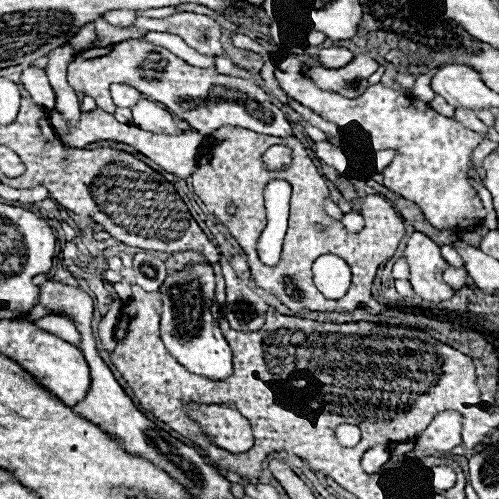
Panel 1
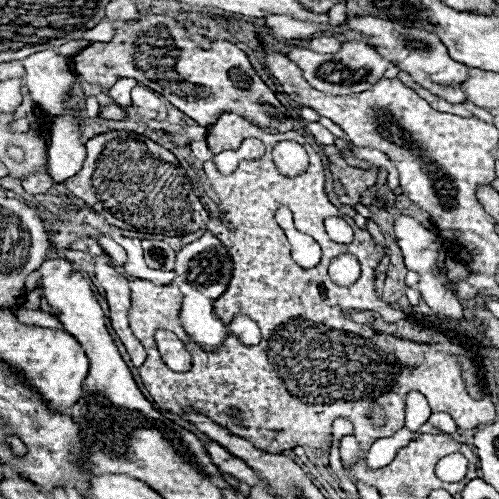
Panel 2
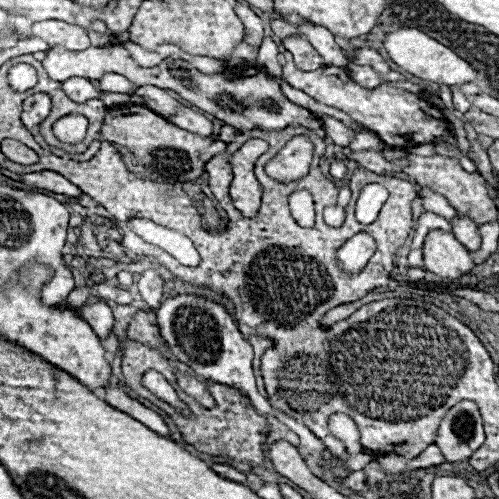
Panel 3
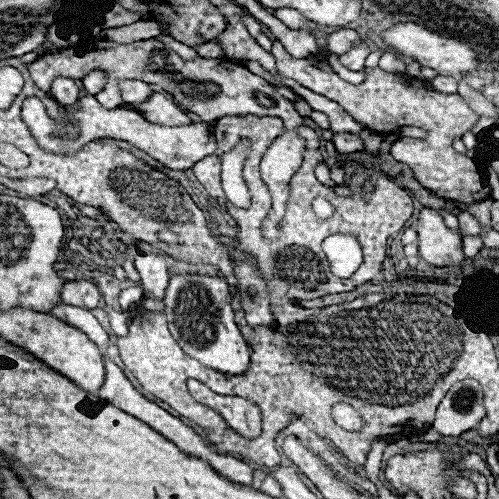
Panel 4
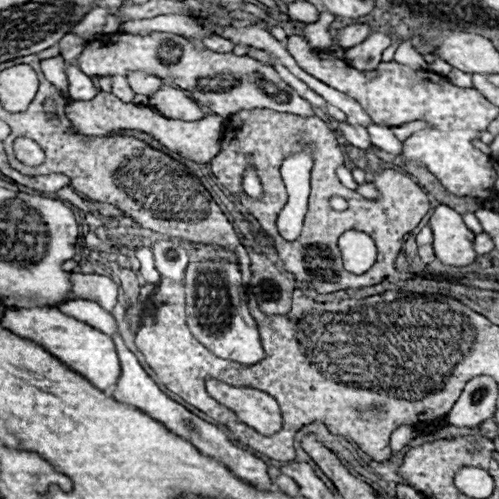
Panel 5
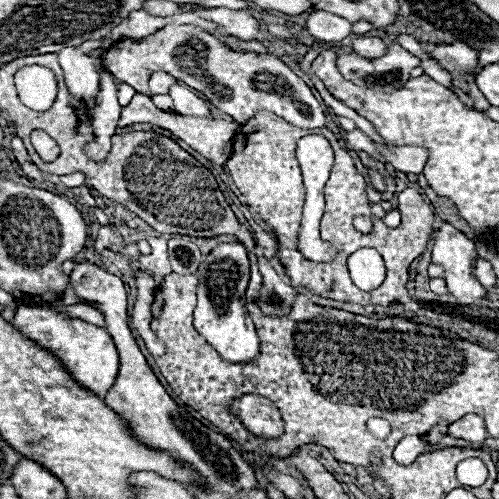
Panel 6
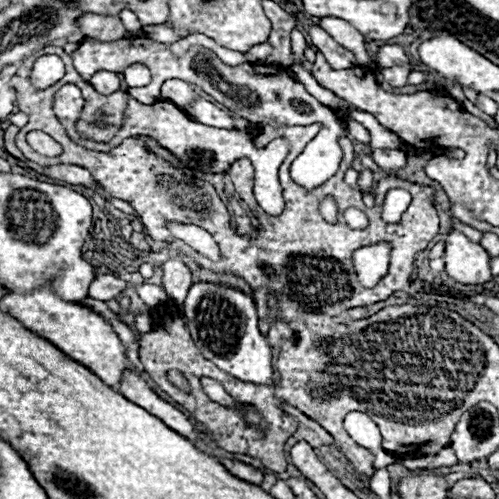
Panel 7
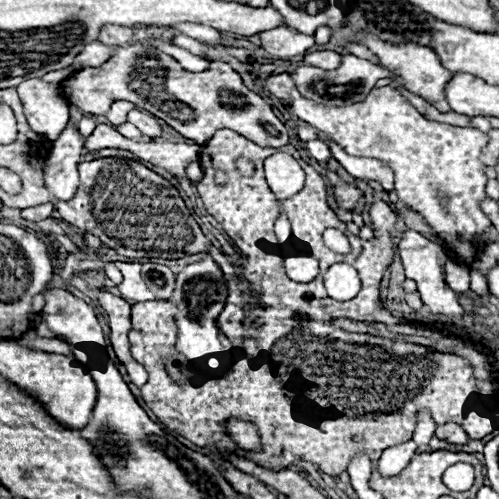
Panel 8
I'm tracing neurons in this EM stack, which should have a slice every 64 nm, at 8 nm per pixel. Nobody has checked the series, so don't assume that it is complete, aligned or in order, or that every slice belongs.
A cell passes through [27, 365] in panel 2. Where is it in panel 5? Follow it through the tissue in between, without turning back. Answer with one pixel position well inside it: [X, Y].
[95, 355]

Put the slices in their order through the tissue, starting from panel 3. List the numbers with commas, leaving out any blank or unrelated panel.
3, 7, 4, 5, 1, 6, 8, 2

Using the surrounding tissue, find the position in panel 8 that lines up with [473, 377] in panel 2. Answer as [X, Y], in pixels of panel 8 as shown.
[478, 384]

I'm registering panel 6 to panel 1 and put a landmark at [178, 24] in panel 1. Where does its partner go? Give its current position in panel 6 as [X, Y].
[219, 13]

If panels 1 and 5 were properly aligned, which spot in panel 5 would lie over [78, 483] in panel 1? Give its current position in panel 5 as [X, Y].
[110, 469]

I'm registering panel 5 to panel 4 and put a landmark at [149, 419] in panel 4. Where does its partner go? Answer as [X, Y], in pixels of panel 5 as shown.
[167, 414]

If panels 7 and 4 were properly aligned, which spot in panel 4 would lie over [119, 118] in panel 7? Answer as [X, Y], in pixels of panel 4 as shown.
[83, 124]

